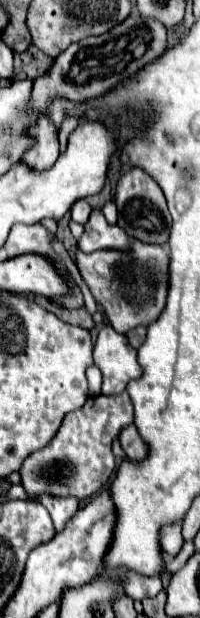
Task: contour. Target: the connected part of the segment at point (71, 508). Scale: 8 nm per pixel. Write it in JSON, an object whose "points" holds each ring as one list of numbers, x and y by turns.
{"points":[[44,495,44,497,38,497,36,499,38,503,42,503,52,521,54,521,54,527,56,531,60,531,64,527,64,523,78,511,78,499,76,497,52,497,52,495]]}

